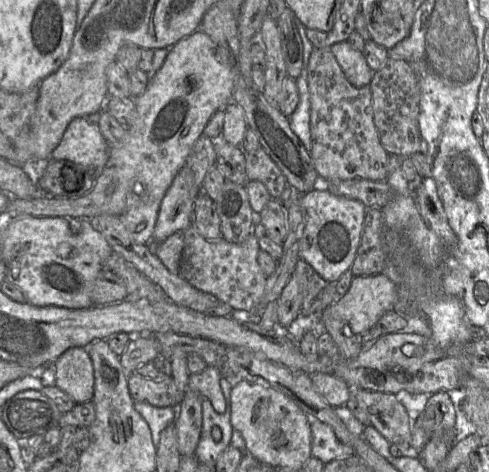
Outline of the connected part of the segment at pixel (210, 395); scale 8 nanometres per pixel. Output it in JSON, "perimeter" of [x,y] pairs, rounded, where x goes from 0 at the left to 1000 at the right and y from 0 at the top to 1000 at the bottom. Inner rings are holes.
{"perimeter":[[[431,775],[409,790],[387,794],[384,826],[403,833],[411,841],[425,843],[436,864],[446,875],[460,871],[460,843],[450,820],[454,797],[448,786]]]}

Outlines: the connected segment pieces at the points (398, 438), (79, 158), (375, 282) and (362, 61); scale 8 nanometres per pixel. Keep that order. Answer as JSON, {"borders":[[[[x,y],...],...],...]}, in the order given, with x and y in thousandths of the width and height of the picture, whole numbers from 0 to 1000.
{"borders":[[[[722,824],[720,841],[751,875],[757,900],[798,941],[840,945],[840,888],[810,837]]],[[[155,248],[137,267],[121,307],[108,318],[104,335],[139,339],[184,354],[204,364],[221,350],[225,307],[209,288],[200,263],[178,248]]],[[[785,581],[726,585],[716,612],[677,646],[677,669],[699,676],[720,703],[738,710],[757,699],[793,659],[806,655],[814,633],[814,606]]],[[[712,87],[681,93],[673,104],[720,180],[757,182],[765,150],[755,142],[742,110],[728,106]]]]}

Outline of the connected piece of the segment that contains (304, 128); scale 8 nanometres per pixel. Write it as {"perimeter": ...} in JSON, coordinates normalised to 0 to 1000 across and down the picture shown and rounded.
{"perimeter":[[[603,36],[620,95],[620,133],[616,155],[603,167],[611,197],[611,216],[603,235],[591,246],[591,263],[597,278],[607,286],[628,322],[638,318],[634,280],[634,197],[630,186],[630,133],[640,95],[626,74],[624,55]]]}

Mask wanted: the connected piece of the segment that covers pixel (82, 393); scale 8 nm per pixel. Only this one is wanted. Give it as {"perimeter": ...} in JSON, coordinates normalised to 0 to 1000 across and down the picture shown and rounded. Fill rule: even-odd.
{"perimeter":[[[170,735],[137,739],[106,773],[112,786],[112,818],[141,837],[155,856],[190,845],[190,773]]]}

